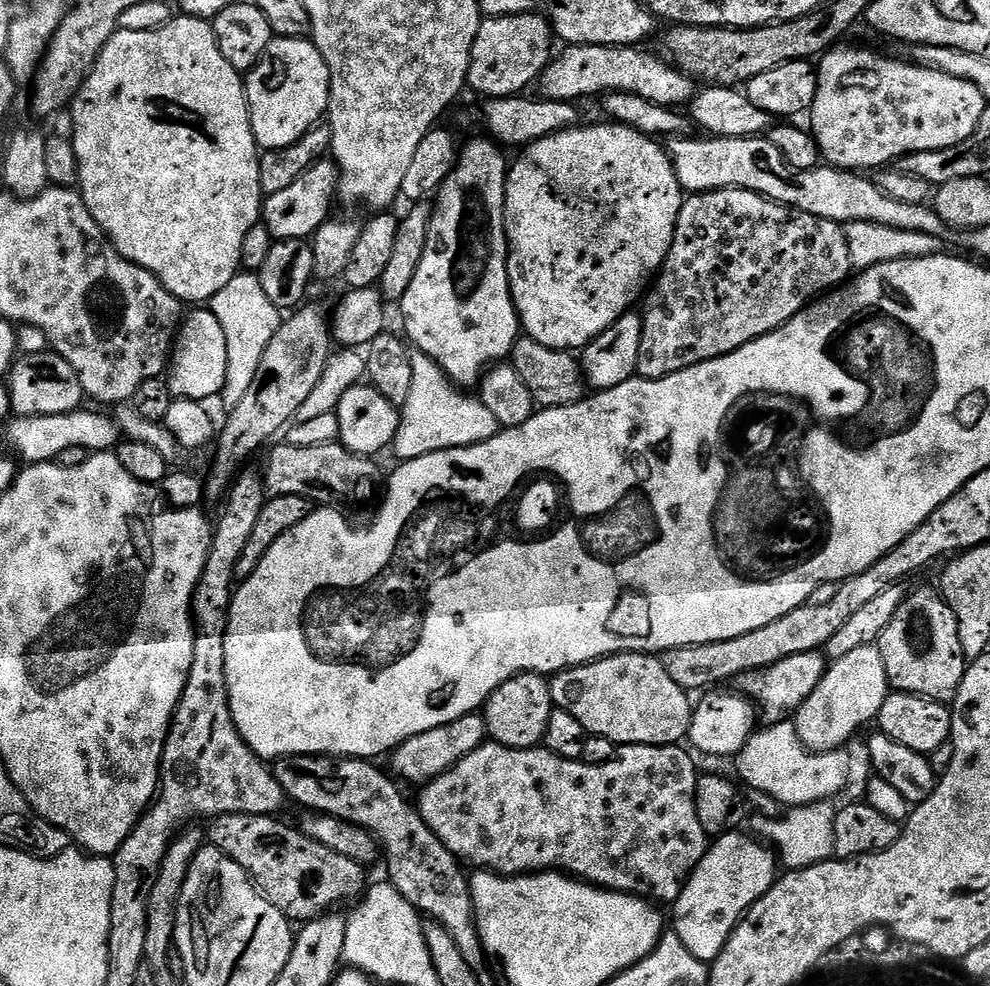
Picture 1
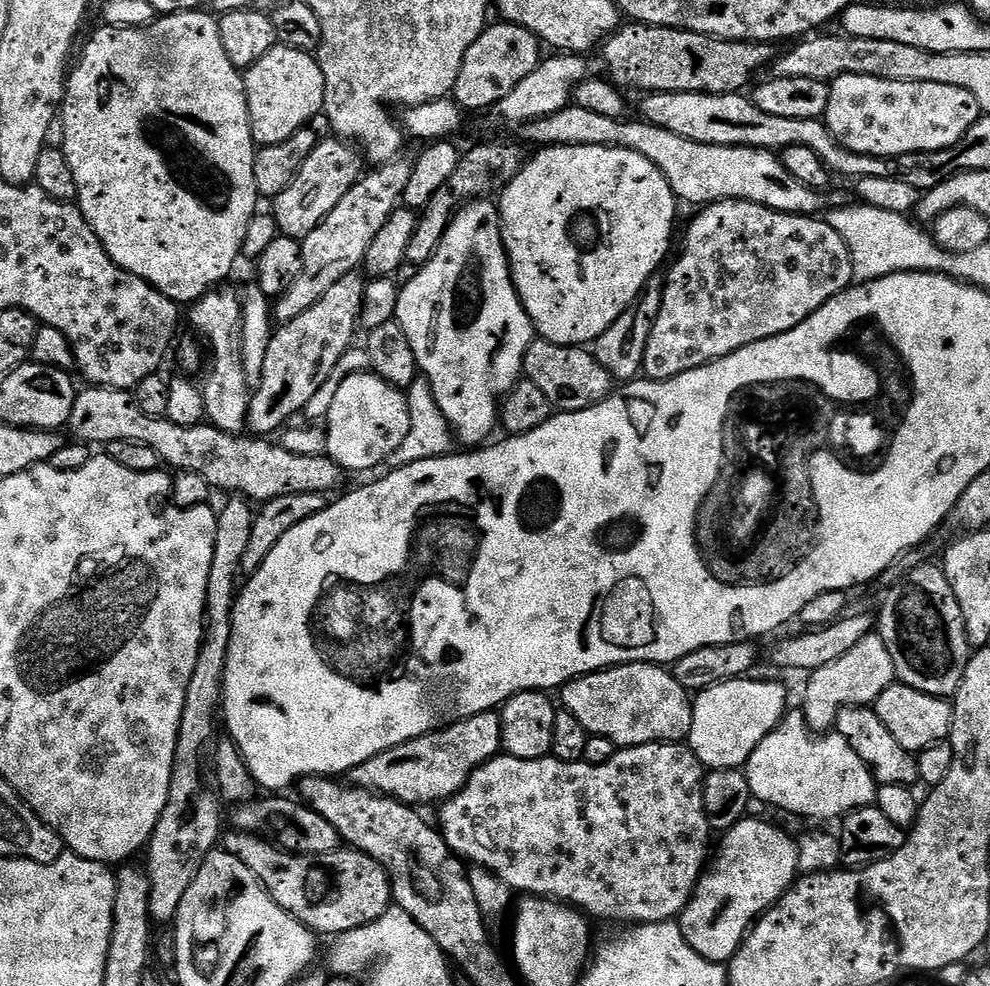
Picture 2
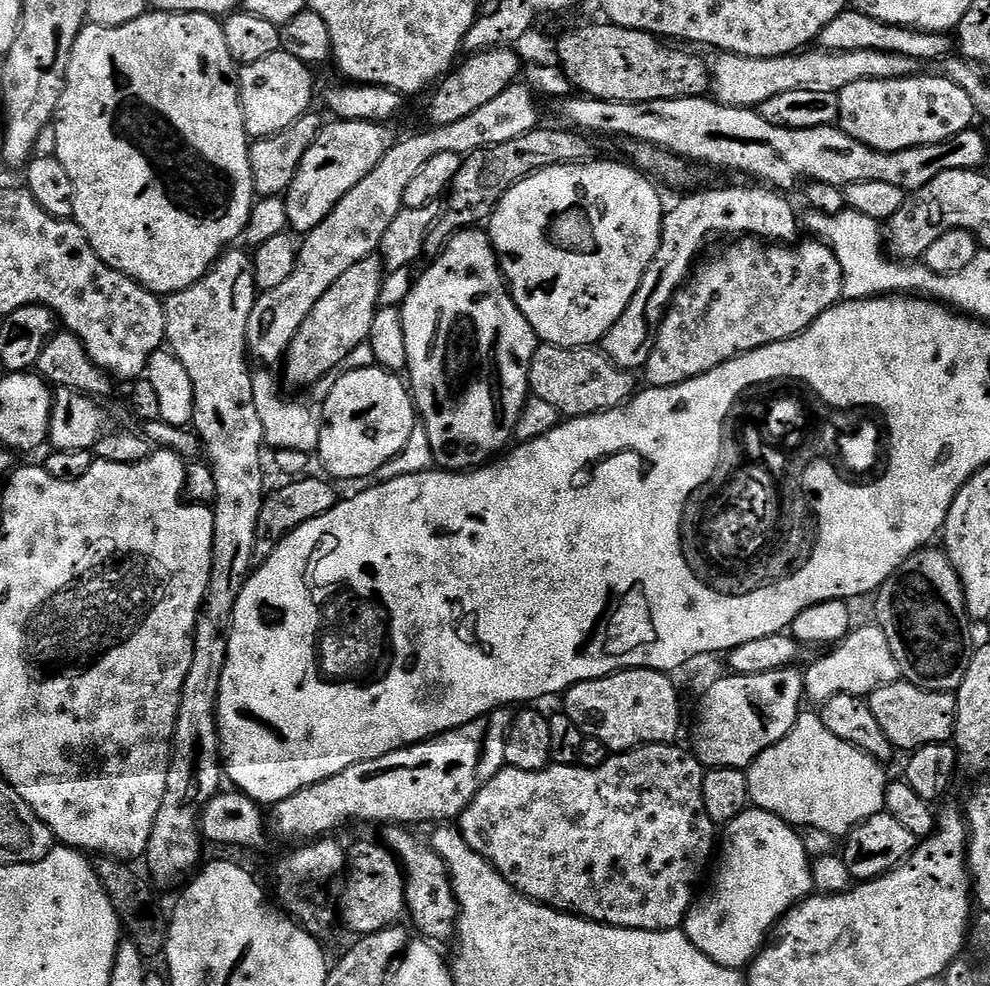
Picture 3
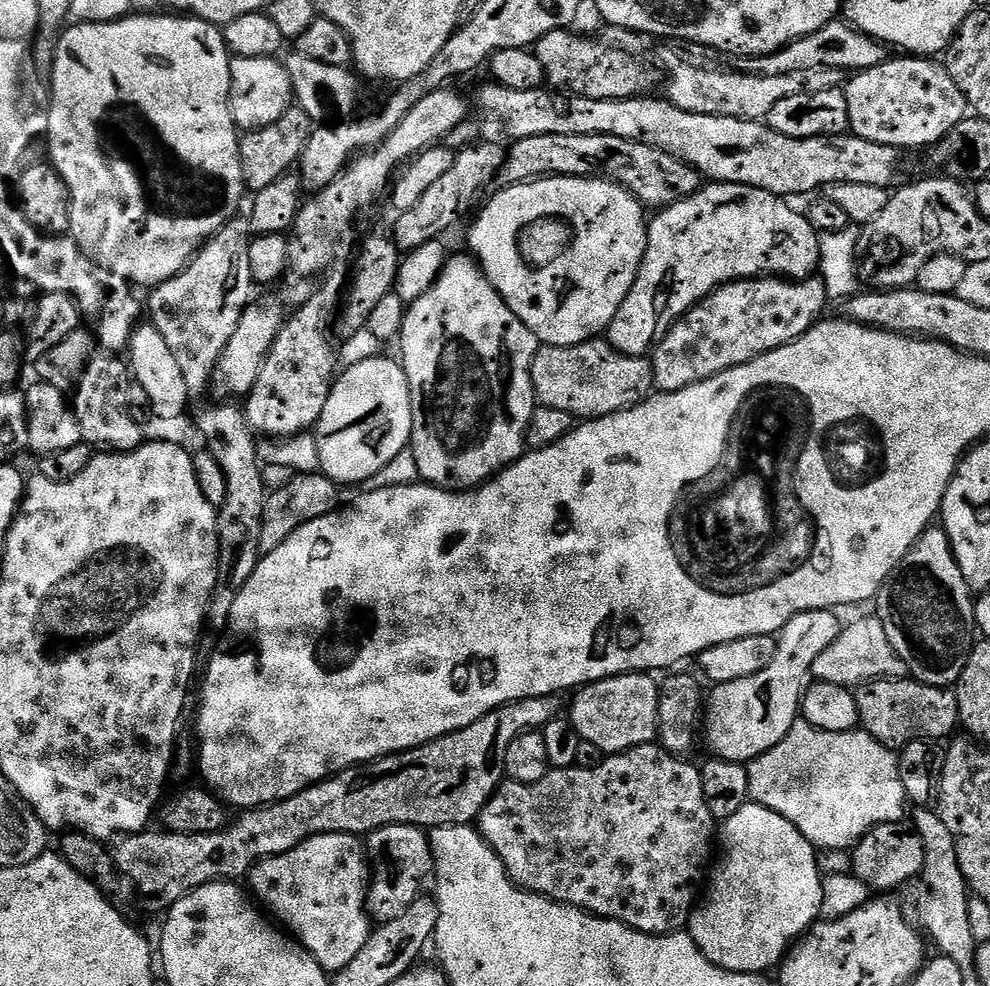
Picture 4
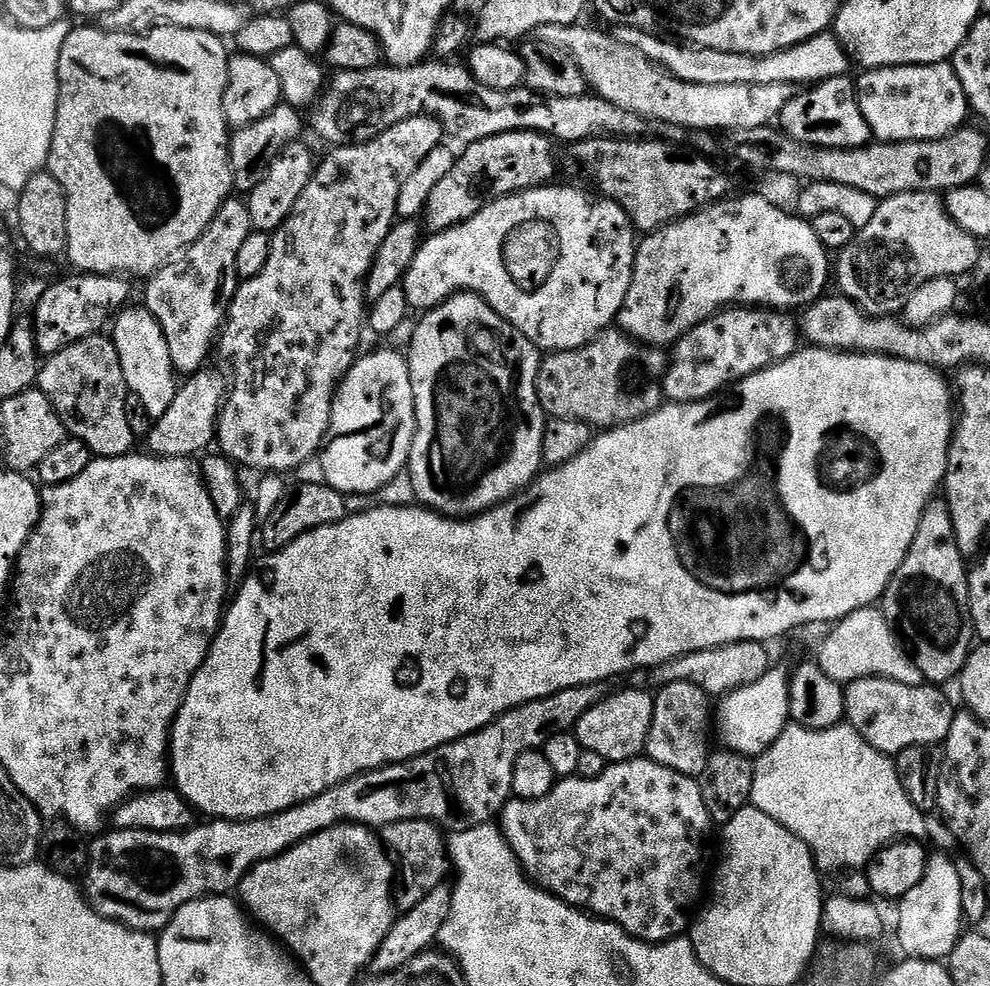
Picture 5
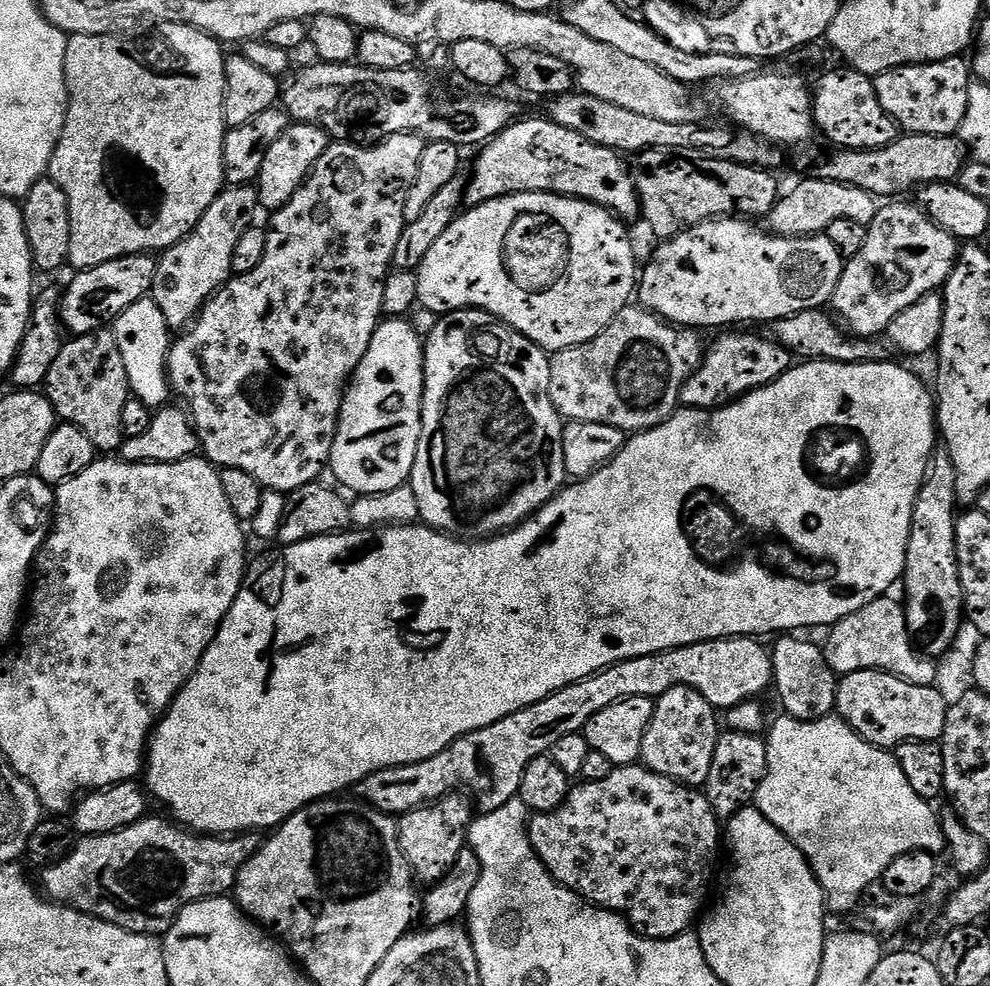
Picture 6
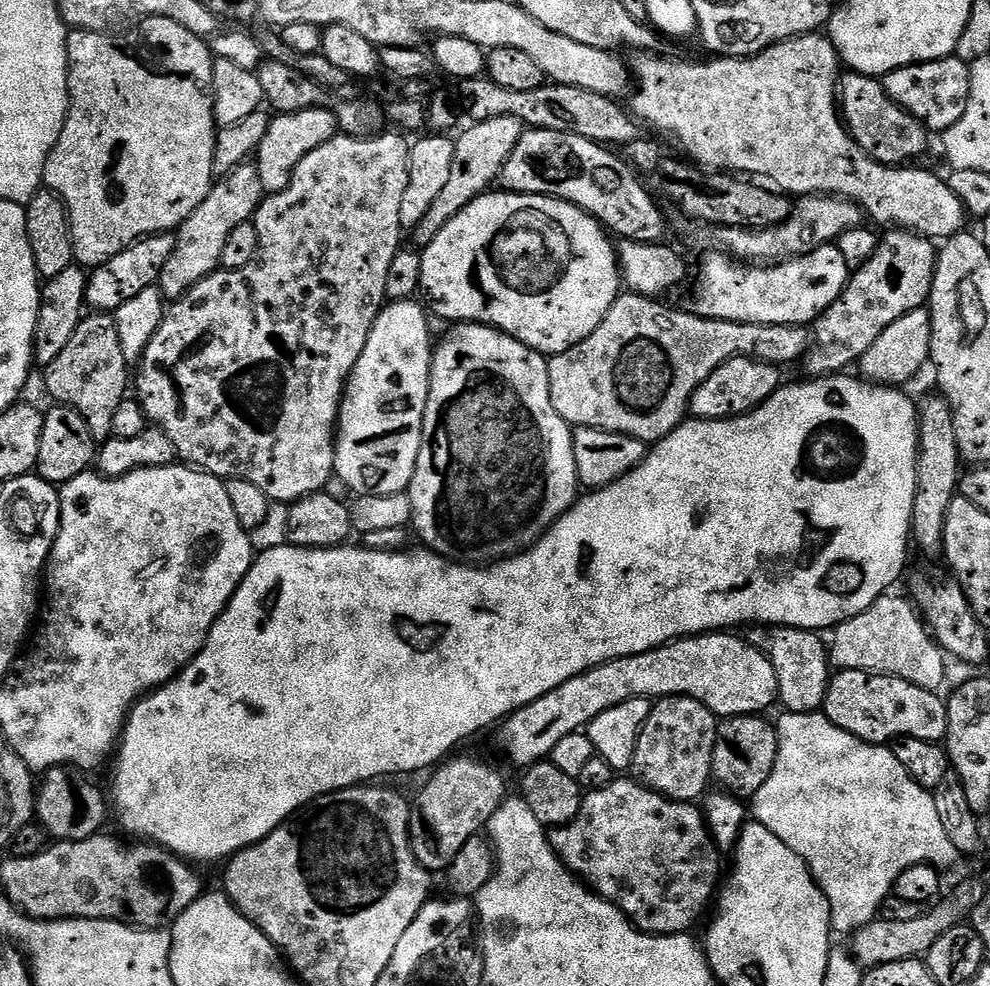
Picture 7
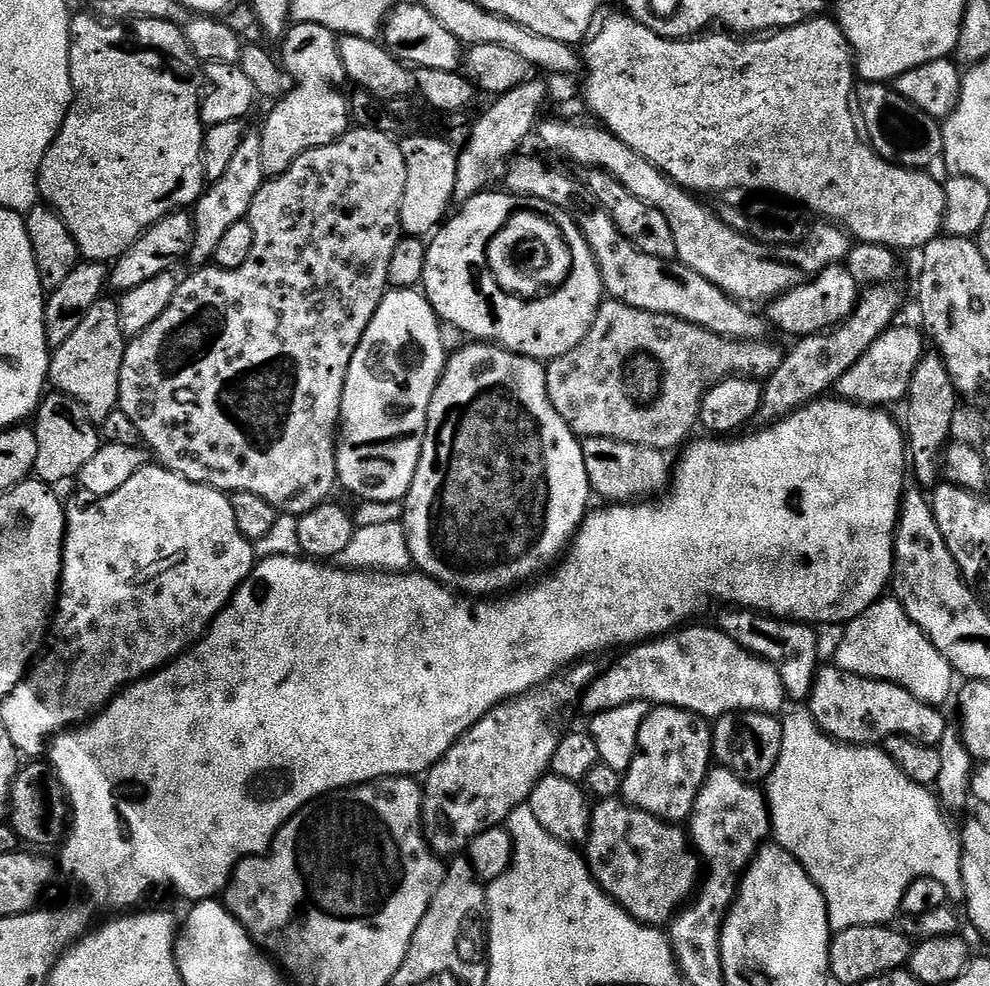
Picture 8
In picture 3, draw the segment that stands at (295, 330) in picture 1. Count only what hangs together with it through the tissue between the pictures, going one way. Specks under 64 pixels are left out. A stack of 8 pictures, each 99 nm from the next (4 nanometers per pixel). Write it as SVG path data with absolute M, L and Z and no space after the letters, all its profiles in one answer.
M379 255L367 256L362 258L362 262L350 266L350 270L346 270L346 274L342 274L342 278L338 278L322 298L318 298L314 310L306 314L306 322L298 326L298 334L294 334L294 342L290 342L282 361L284 376L290 383L307 389L330 374L330 370L334 370L334 366L354 350L354 346L367 341L370 326L374 326L380 308L380 291L385 275Z

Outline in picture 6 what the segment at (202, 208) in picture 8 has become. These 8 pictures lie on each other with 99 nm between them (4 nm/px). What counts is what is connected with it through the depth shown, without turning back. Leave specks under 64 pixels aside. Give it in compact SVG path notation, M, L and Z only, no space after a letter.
M252 184L226 186L218 198L210 202L210 210L202 214L198 226L194 226L194 230L190 230L190 234L172 248L159 253L150 298L158 310L162 310L162 318L166 318L169 329L187 329L200 313L205 300L219 292L232 279L234 249L242 234L253 227L255 220L252 219L260 211L260 196Z

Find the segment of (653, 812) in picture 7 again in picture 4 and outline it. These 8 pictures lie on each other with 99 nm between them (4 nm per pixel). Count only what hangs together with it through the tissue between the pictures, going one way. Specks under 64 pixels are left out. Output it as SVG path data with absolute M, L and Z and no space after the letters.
M653 742L631 748L626 754L609 755L597 768L557 768L549 771L542 782L523 784L517 780L505 779L484 807L478 821L478 831L484 841L499 854L509 878L524 891L544 896L547 900L557 900L559 904L568 904L594 916L603 916L605 920L617 920L619 924L627 924L635 932L644 932L648 936L680 934L687 929L692 910L701 899L702 889L709 879L710 865L714 860L714 841L718 836L717 821L712 819L710 806L706 806L700 768L687 764L688 762L687 759L673 756L659 743Z

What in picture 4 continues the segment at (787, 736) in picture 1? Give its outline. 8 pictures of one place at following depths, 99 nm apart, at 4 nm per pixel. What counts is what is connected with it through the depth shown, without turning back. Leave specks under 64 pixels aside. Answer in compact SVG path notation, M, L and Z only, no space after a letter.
M803 718L797 719L796 725L788 731L785 740L778 742L778 746L766 750L766 754L748 764L748 773L751 799L782 814L782 818L790 821L817 850L851 850L874 826L899 824L905 819L906 797L900 781L900 761L897 753L873 740L872 735L863 730L827 732L818 730Z

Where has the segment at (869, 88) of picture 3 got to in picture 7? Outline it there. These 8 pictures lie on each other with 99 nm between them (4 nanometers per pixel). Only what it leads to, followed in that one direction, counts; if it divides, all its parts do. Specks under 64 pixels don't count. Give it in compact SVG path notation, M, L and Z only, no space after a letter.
M955 54L941 60L924 60L921 64L902 66L883 77L886 94L898 106L918 118L932 134L943 134L962 114L966 114L966 102L970 98L970 64Z

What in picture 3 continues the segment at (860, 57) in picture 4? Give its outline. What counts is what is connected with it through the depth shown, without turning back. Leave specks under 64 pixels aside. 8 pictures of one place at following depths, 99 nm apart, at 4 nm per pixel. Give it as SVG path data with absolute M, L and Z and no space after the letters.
M855 10L840 12L838 18L834 18L834 22L830 22L822 29L818 37L818 44L819 47L831 52L886 50L886 54L906 54L906 58L914 58L921 62L927 62L927 60L943 61L954 48L953 41L945 33L922 32L915 28L882 22L878 18L870 18L870 14L862 14Z

